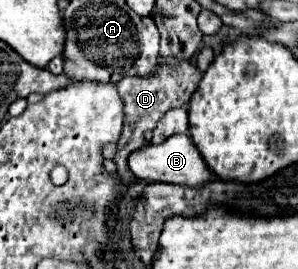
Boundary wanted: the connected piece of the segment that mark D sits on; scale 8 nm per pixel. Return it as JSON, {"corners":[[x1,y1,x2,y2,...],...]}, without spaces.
{"corners":[[182,61,178,67,168,67,168,65,158,65,158,71,150,77,126,77,118,81,118,95,122,97,124,103,124,129,118,139,118,153,114,155,116,163,116,173,122,185,130,187,136,183,136,177,130,173,126,157,134,151,146,145,144,141,144,131,152,131,160,117,174,109,174,107,184,107,188,105,192,93,196,91,198,83,202,79,202,71,196,71,196,67,190,61]]}

